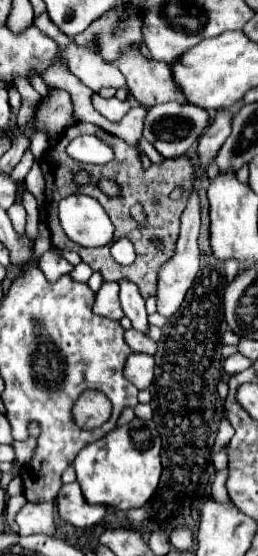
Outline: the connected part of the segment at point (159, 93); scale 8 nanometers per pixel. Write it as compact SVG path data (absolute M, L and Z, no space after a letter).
M129 48L117 66L127 78L129 94L137 104L151 108L163 102L187 102L183 92L175 88L175 78L171 78L171 68L165 62L155 62L137 48Z

